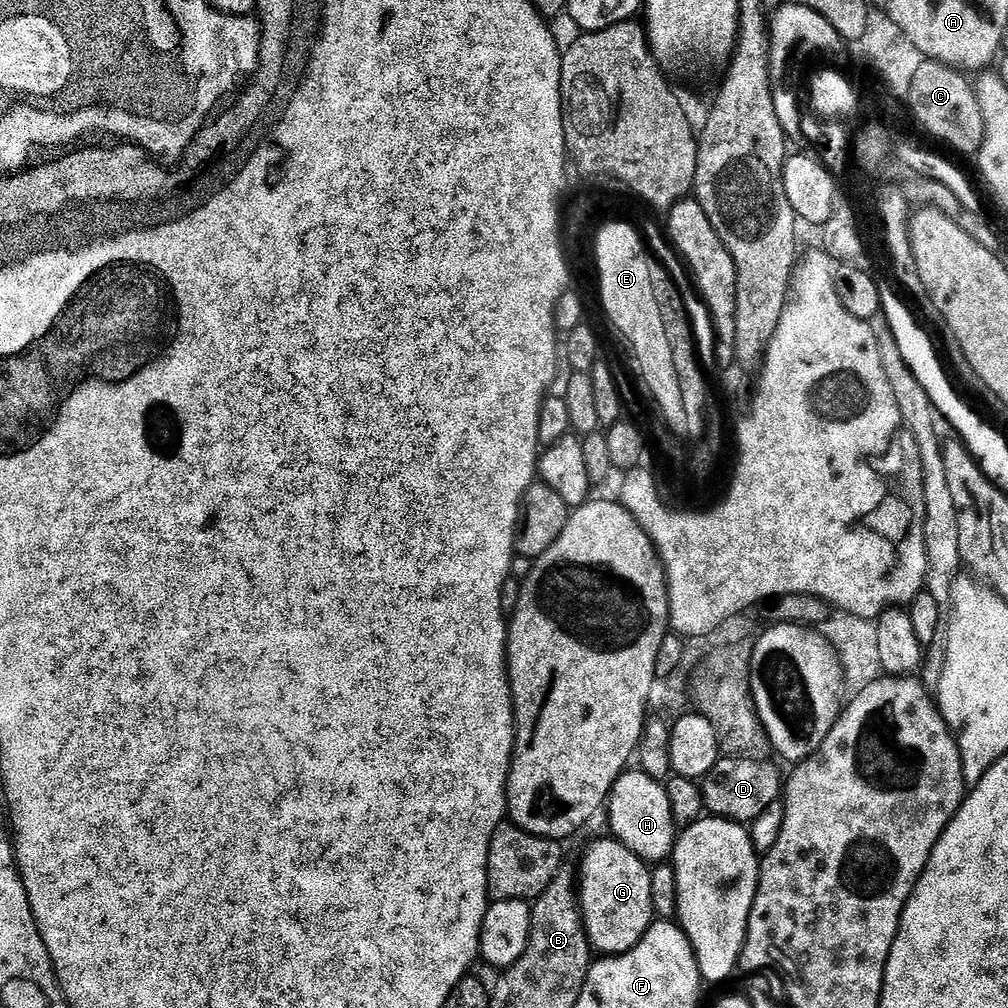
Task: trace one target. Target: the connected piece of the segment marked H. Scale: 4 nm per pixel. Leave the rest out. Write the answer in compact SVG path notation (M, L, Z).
M625 770L616 779L616 784L612 787L612 794L606 801L606 813L608 812L608 824L612 827L611 835L625 844L635 856L640 857L645 862L664 862L671 857L672 849L676 847L678 839L678 825L672 818L670 810L670 798L668 789L661 781L648 777L641 770Z

